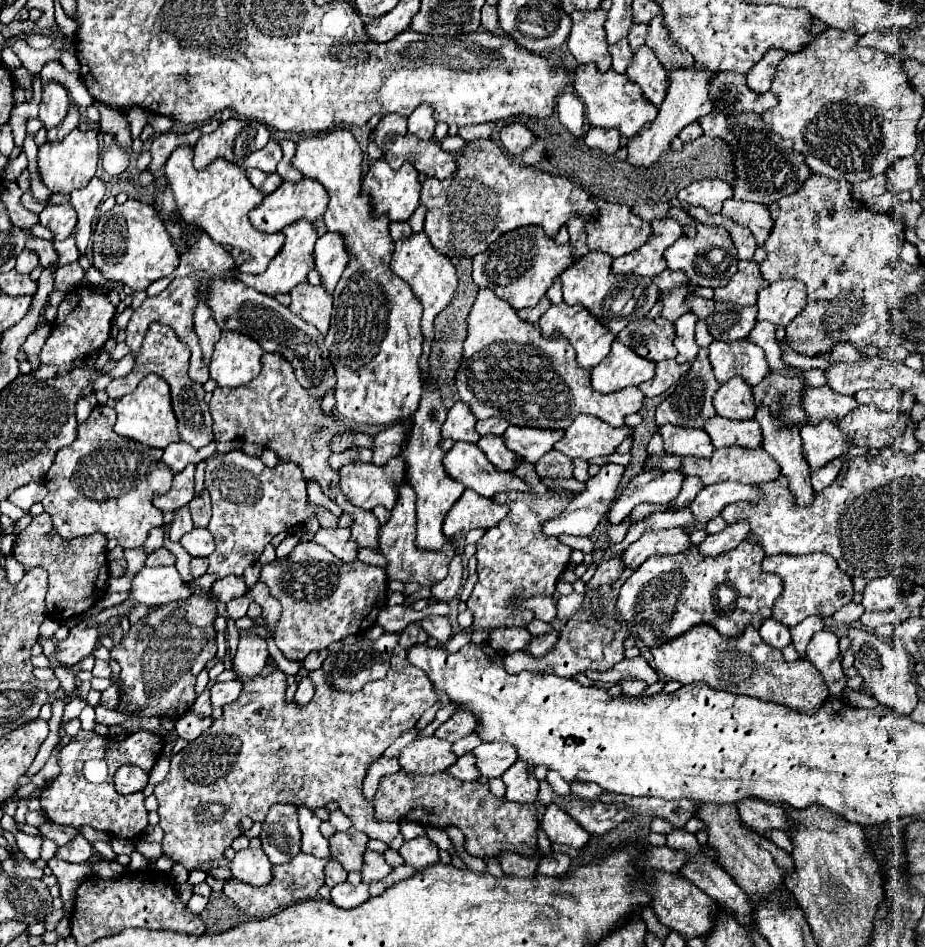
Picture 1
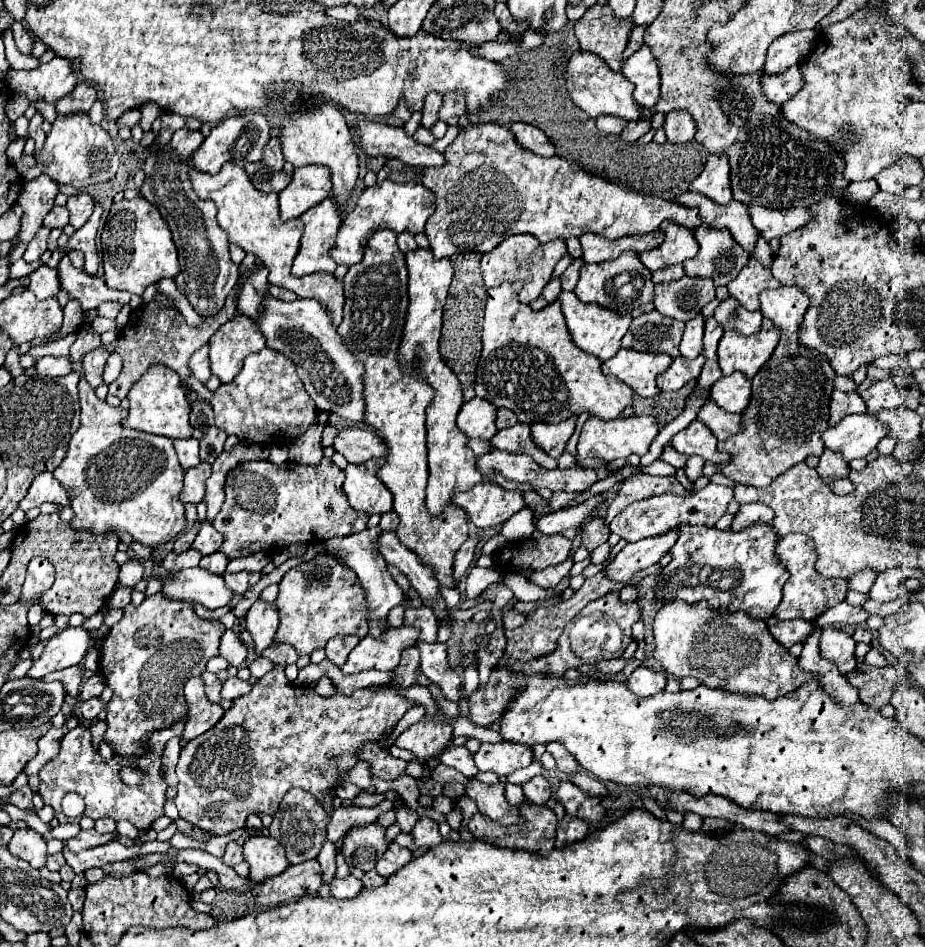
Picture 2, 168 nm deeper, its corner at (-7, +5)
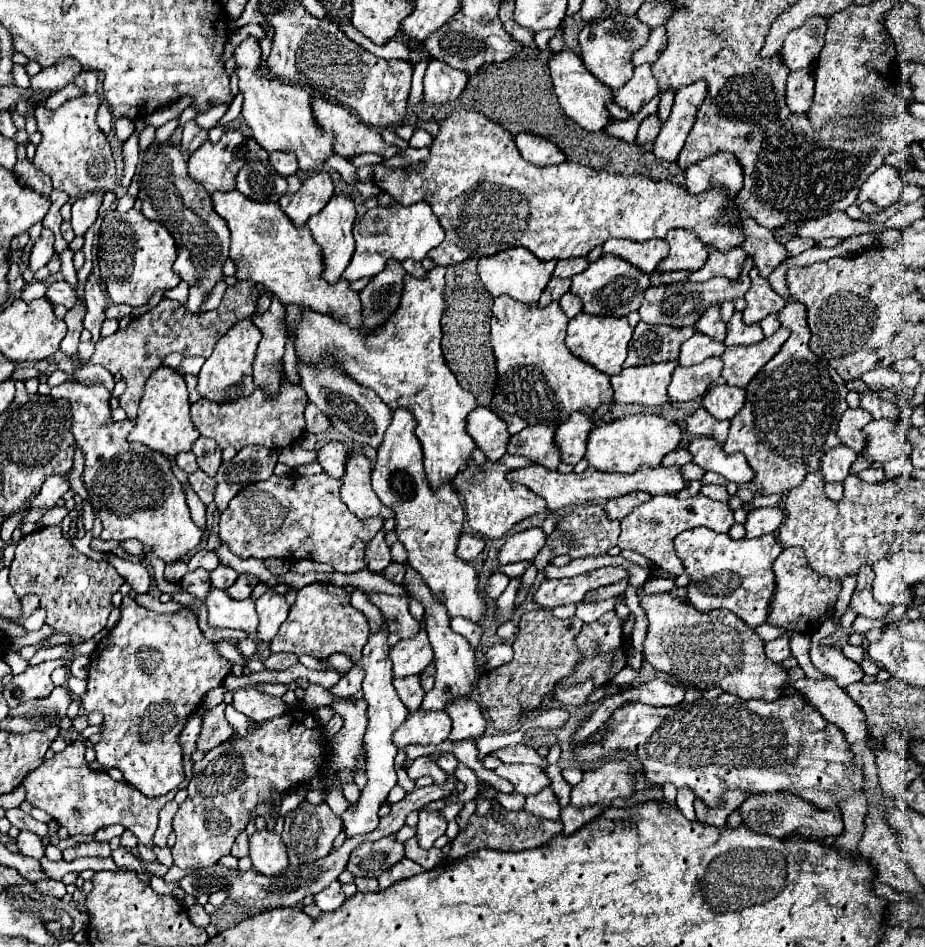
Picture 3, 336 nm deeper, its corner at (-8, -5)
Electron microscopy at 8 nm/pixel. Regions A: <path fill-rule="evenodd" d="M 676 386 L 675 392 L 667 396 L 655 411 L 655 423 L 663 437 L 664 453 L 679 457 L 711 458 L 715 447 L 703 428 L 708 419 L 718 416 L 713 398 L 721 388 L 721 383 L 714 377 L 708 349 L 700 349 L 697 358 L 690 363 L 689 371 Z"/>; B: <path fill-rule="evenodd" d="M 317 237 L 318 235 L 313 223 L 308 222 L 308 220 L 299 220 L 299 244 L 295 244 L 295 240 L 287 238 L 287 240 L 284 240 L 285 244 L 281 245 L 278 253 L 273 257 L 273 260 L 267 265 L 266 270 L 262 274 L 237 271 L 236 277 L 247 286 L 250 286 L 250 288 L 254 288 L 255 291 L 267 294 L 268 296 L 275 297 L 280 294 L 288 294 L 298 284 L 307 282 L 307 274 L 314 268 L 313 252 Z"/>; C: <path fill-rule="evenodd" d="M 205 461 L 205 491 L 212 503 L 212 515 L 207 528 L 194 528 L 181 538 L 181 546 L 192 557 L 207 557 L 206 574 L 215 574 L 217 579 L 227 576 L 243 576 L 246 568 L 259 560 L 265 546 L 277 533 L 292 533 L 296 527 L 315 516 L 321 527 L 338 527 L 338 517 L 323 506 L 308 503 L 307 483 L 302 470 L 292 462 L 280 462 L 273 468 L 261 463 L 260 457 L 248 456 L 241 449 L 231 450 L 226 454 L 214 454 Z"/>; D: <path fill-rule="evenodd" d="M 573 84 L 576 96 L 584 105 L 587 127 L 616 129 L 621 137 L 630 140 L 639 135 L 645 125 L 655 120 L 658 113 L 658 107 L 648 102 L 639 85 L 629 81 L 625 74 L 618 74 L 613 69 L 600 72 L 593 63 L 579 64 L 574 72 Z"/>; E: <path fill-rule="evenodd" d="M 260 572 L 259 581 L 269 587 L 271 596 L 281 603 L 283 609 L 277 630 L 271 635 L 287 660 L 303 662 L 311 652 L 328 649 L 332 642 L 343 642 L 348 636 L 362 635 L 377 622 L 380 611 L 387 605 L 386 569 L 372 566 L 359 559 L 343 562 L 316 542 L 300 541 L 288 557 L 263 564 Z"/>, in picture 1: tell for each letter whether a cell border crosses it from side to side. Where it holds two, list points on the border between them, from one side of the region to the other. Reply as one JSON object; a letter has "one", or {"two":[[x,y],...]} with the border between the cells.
{"A":{"two":[[658,427],[664,423],[673,423],[675,425],[700,427],[702,429]]},"B":"one","C":{"two":[[208,528],[215,547],[207,557]]},"D":"one","E":"one"}

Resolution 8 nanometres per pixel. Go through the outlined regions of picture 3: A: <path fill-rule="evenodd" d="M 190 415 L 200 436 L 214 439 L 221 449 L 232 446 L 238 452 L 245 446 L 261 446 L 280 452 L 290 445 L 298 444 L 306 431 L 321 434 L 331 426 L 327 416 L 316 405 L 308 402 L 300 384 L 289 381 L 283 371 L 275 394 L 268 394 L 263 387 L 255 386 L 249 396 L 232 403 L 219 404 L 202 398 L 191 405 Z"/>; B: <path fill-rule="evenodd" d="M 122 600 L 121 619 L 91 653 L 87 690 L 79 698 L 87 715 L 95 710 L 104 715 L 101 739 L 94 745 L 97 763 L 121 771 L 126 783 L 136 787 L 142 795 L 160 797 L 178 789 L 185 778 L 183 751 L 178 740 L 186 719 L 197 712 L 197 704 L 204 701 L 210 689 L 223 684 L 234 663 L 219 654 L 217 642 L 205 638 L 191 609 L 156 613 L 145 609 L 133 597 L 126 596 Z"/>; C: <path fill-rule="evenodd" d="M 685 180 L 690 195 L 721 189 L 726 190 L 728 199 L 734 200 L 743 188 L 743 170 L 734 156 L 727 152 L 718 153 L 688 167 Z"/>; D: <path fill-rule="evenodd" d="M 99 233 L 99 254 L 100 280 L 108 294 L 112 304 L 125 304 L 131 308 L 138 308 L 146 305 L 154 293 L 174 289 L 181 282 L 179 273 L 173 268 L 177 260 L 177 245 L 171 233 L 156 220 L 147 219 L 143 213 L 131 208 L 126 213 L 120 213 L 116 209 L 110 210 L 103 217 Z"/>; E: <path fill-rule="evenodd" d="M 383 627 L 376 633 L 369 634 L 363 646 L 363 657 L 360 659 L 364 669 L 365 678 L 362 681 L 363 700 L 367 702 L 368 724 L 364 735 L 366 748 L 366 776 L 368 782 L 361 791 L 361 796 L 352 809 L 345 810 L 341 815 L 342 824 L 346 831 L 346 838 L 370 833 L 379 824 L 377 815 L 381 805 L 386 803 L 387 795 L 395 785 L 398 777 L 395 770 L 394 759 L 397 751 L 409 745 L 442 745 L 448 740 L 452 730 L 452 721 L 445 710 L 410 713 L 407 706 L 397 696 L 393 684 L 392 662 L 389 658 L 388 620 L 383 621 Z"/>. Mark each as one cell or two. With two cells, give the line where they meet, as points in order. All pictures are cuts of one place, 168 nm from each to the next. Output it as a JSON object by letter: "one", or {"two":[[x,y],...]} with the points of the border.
{"A":{"two":[[308,402],[303,412],[306,430]]},"B":"one","C":"one","D":"one","E":{"two":[[410,713],[406,721],[393,734],[393,741],[397,750]]}}

